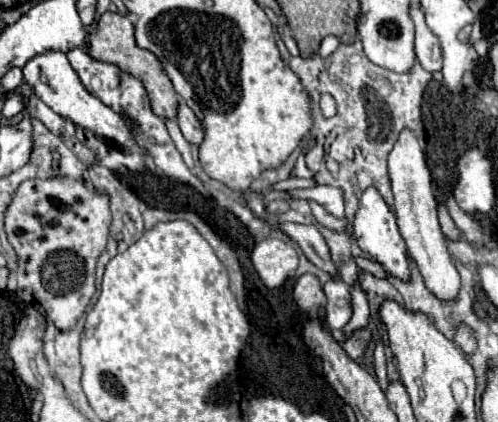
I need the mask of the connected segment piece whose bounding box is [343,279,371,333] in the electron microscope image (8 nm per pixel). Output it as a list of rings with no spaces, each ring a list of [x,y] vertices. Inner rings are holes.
[[[359,279],[353,283],[351,287],[351,307],[353,307],[353,317],[351,321],[345,325],[345,333],[351,333],[355,329],[361,329],[365,323],[369,323],[369,305],[367,305],[367,297],[365,291],[359,285]]]

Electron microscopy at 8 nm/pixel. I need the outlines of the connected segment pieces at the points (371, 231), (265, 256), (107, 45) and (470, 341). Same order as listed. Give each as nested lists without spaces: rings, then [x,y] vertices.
[[[367,187],[359,199],[359,209],[353,217],[353,235],[359,243],[359,247],[373,257],[377,263],[381,263],[381,267],[401,279],[401,281],[409,281],[411,271],[409,271],[409,255],[407,255],[407,245],[403,241],[403,237],[397,231],[397,223],[395,223],[395,215],[389,209],[389,205],[385,203],[385,199],[379,195],[379,191],[375,187]]]
[[[269,237],[253,249],[251,261],[253,261],[257,275],[265,283],[265,287],[277,289],[297,269],[299,255],[295,247],[291,247],[283,239]]]
[[[103,13],[101,15],[101,21],[97,25],[97,31],[89,37],[87,45],[89,45],[89,55],[91,57],[97,57],[99,61],[105,61],[105,63],[113,63],[117,65],[121,71],[125,73],[131,73],[133,77],[137,77],[147,93],[149,93],[149,101],[151,101],[151,109],[155,115],[163,117],[163,119],[175,119],[177,117],[177,109],[179,109],[179,97],[171,85],[171,79],[167,77],[167,73],[163,71],[159,59],[147,51],[147,49],[141,49],[137,47],[135,43],[135,25],[129,17],[125,15],[119,15],[119,13]]]
[[[461,325],[457,329],[457,335],[455,335],[455,343],[465,351],[465,353],[473,353],[475,349],[475,339],[473,339],[473,333],[467,325]]]

